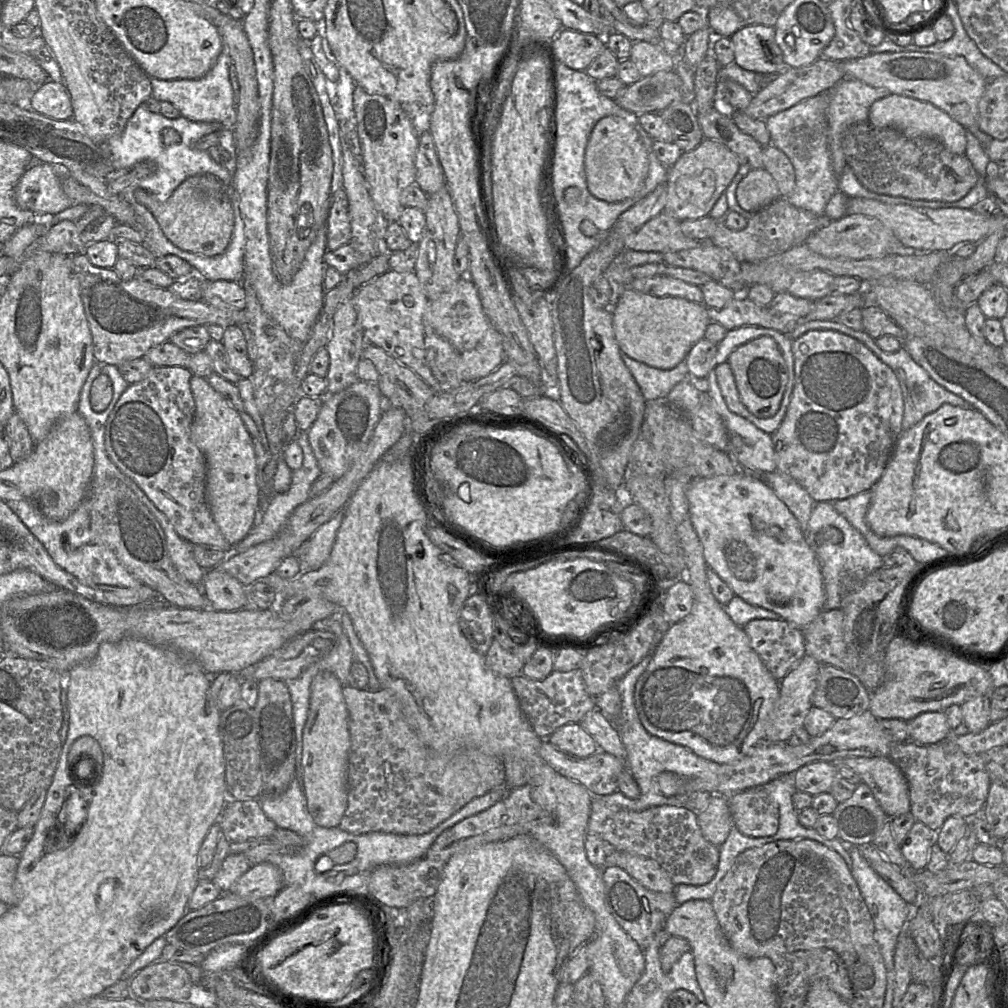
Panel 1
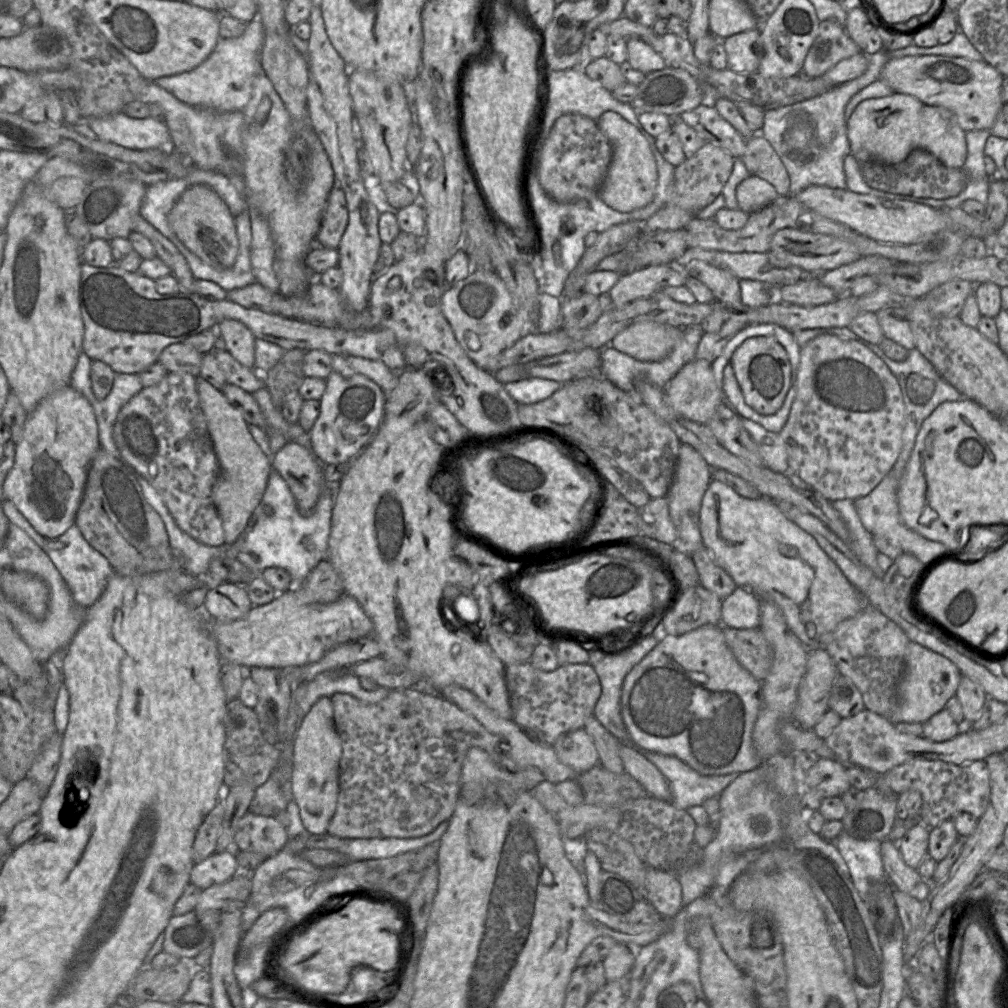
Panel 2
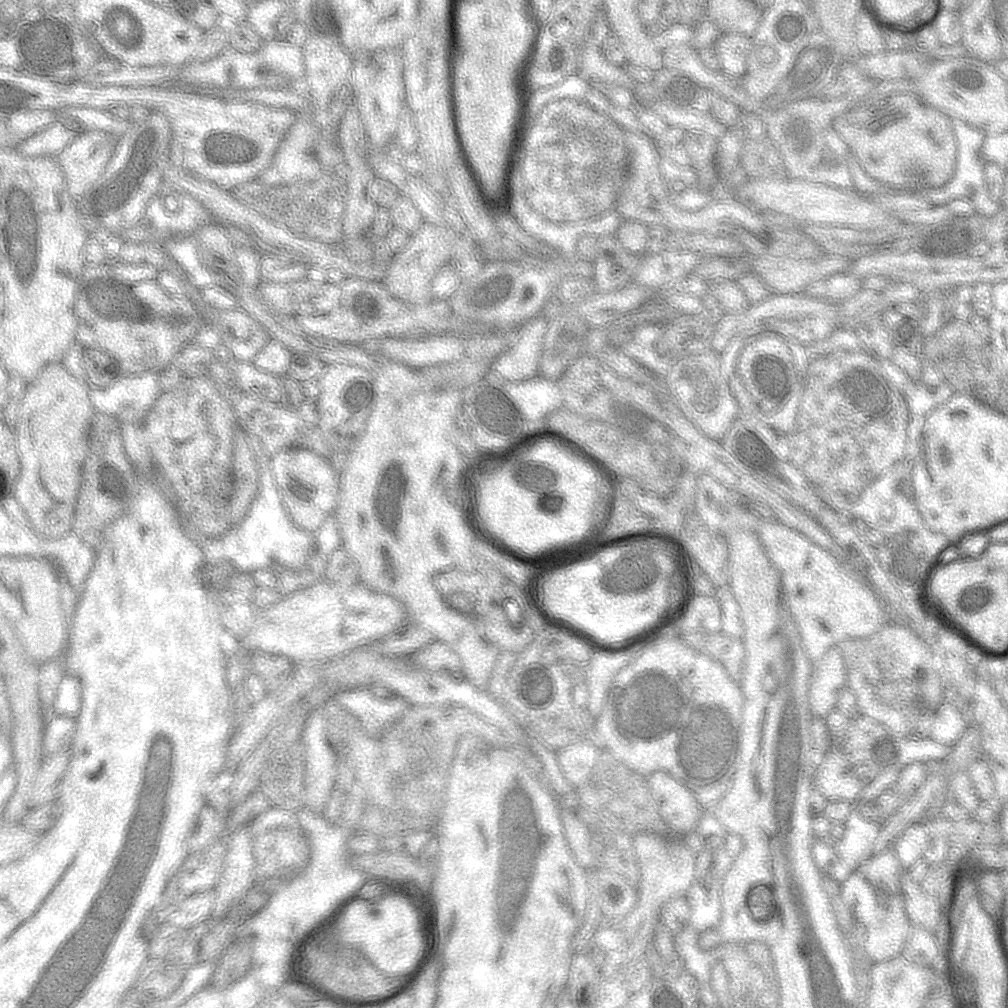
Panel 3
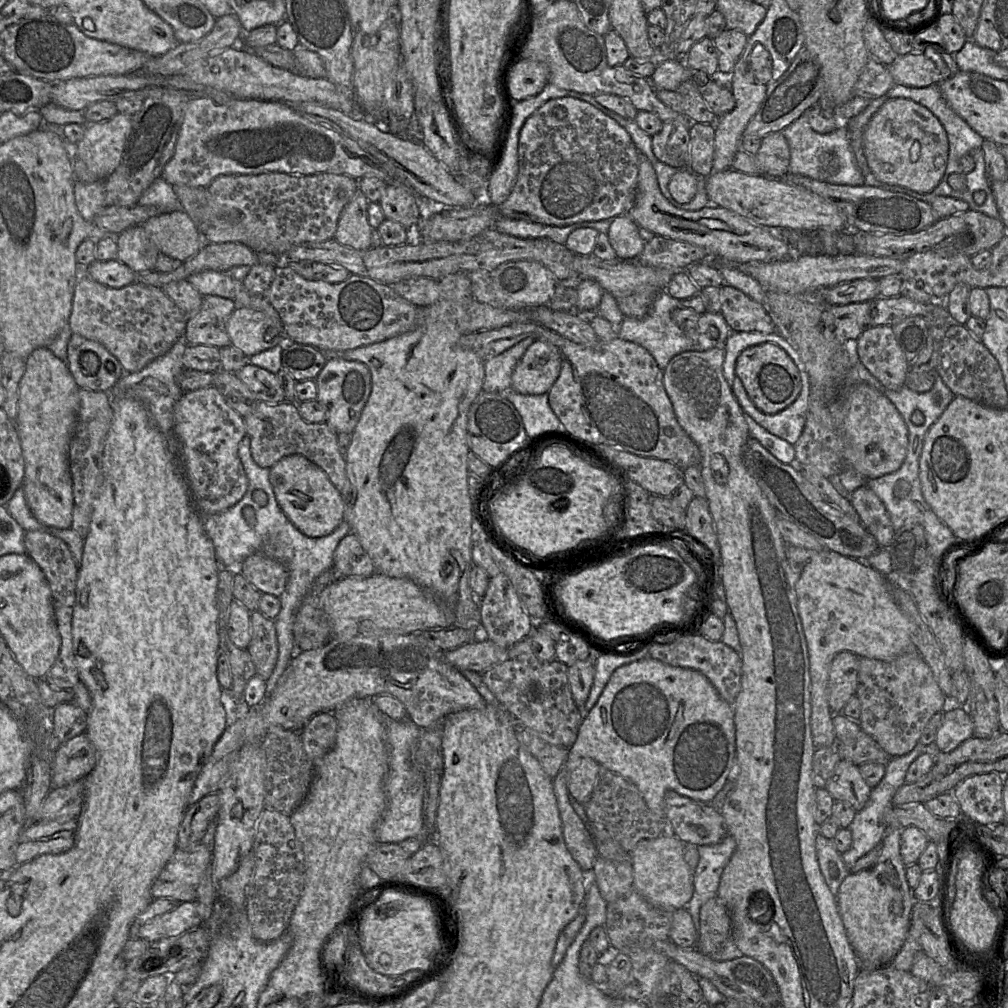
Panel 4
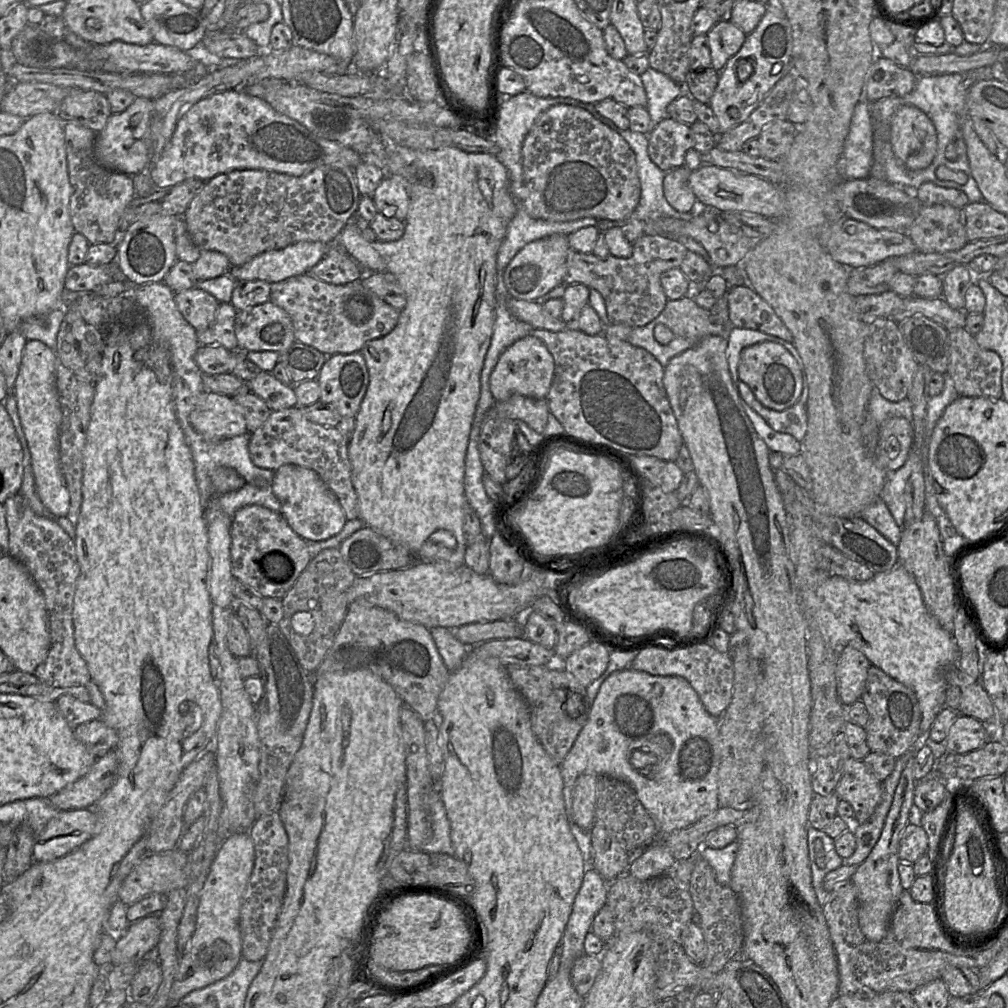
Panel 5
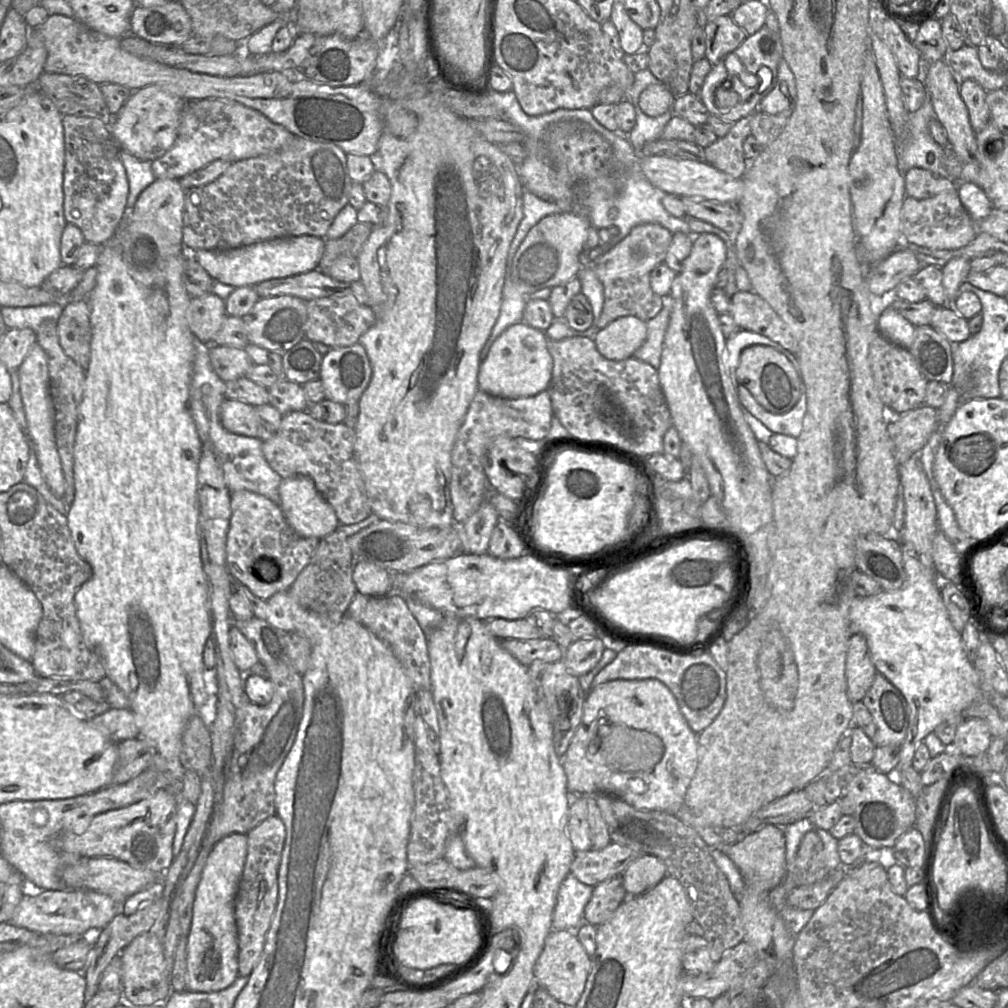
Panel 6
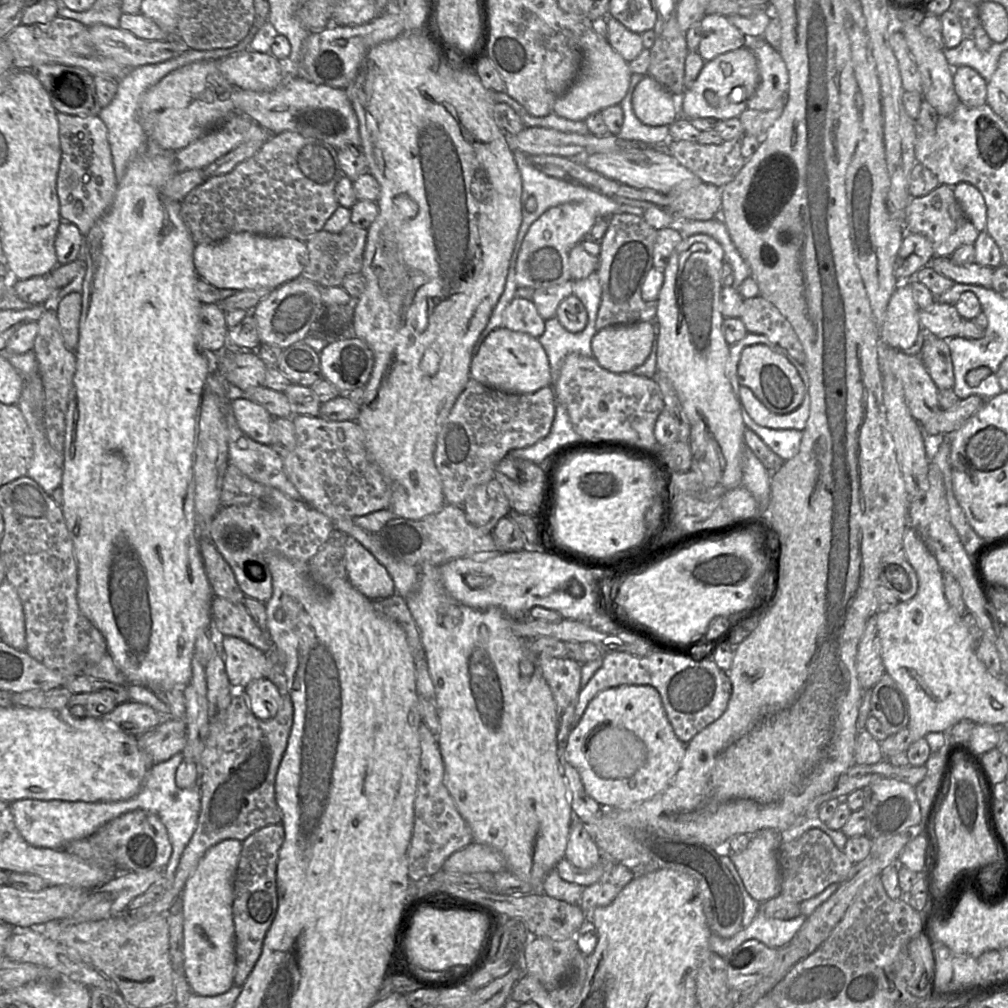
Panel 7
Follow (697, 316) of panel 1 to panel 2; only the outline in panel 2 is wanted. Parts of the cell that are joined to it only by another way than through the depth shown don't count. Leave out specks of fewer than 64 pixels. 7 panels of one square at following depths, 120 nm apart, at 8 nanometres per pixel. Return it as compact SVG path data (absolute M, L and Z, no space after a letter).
M636 321L618 333L611 340L611 346L639 361L660 361L672 351L681 329L652 321Z

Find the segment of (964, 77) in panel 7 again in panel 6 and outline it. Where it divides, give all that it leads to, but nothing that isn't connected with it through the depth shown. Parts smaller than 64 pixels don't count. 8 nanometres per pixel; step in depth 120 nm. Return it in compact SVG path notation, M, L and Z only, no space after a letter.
M960 81L960 94L968 108L970 122L976 132L983 130L990 121L987 91L976 81Z

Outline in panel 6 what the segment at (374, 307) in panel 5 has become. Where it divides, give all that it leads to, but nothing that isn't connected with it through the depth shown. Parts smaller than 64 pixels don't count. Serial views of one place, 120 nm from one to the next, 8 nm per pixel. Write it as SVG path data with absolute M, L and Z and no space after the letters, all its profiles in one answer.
M352 296L311 299L306 301L306 307L305 339L325 344L329 348L347 347L358 343L360 337L376 323L374 311L369 306L360 304Z

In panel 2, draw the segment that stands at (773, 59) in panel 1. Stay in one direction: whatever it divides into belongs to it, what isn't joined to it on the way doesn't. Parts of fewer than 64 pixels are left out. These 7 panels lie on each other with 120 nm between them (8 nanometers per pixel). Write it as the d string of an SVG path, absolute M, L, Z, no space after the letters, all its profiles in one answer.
M760 27L736 33L722 43L727 55L727 69L736 73L757 71L759 53L764 51L760 43Z

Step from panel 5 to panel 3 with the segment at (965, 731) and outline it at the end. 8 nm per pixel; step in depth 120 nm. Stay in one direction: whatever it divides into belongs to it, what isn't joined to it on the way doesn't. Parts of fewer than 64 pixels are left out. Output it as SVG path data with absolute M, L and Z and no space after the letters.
M944 701L935 712L930 739L935 742L953 746L968 727L968 718L956 707Z

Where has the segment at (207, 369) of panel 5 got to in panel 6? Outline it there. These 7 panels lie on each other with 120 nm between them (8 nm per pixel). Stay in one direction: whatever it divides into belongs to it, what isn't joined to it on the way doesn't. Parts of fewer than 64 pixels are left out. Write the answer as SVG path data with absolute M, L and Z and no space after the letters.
M210 344L209 356L215 372L224 382L235 380L240 377L245 377L249 369L253 365L256 365L253 363L253 361L243 348Z

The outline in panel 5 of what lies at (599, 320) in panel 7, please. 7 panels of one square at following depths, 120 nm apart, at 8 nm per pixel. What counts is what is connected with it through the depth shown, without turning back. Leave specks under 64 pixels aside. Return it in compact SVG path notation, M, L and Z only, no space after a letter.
M644 234L633 243L633 253L628 258L609 255L600 258L593 253L571 249L562 284L584 284L598 291L604 298L608 317L612 323L622 323L633 328L647 325L665 308L667 297L660 277L665 271L679 268L688 249L676 240Z

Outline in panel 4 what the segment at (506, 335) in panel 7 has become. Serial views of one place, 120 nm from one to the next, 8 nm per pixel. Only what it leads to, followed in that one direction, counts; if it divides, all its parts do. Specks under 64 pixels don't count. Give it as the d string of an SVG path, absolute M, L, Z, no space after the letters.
M536 340L516 365L511 378L511 388L523 395L548 393L560 371L559 350L552 344Z

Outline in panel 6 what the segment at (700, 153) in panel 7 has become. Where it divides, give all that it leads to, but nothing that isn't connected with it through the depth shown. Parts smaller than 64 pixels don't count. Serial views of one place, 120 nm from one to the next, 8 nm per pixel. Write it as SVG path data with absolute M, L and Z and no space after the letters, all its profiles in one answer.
M751 115L732 124L729 132L703 149L704 162L734 178L741 178L747 168L743 142L751 134Z

